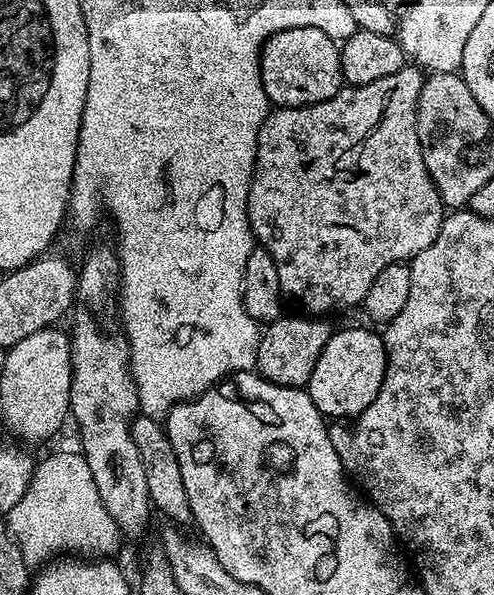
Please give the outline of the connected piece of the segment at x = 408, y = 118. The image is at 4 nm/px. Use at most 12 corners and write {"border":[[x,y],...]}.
{"border":[[424,75],[258,134],[246,216],[309,314],[436,241]]}

